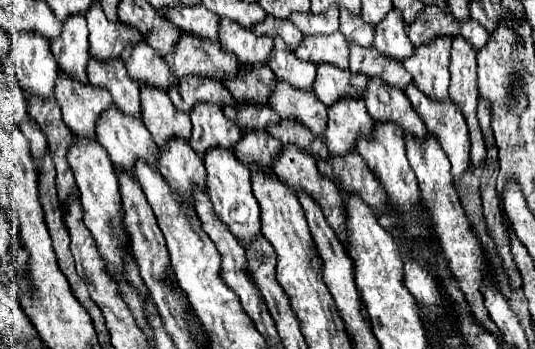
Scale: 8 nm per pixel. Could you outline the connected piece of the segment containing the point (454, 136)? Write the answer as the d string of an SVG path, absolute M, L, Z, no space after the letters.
M409 82L409 88L405 86L405 94L413 104L413 110L421 116L421 120L427 126L427 132L433 134L445 154L451 160L451 174L453 180L459 180L463 172L469 168L469 132L465 126L465 118L453 102L429 102L413 82Z

